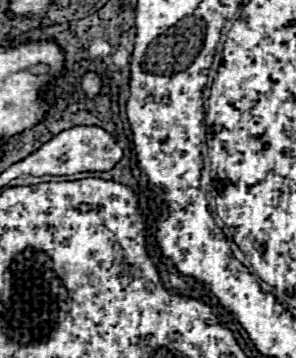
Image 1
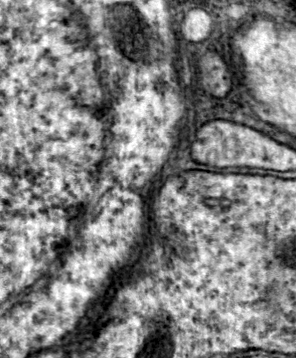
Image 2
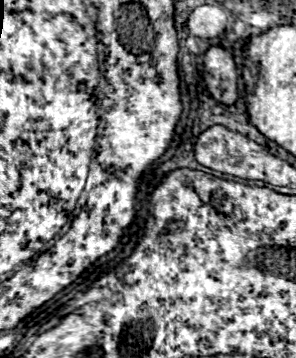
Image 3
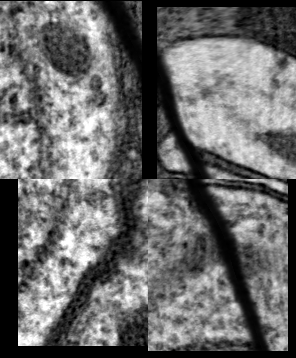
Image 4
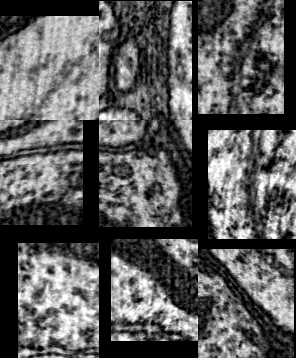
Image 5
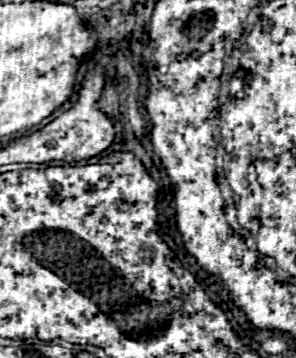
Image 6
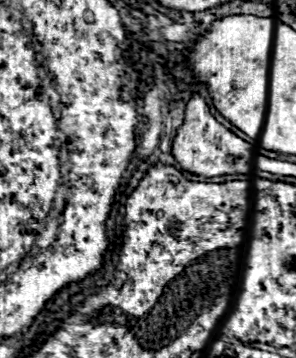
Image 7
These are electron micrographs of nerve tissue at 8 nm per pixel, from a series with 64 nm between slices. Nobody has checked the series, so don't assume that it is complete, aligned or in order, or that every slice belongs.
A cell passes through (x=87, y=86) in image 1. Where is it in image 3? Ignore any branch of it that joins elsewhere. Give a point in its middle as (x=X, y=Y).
(x=221, y=79)

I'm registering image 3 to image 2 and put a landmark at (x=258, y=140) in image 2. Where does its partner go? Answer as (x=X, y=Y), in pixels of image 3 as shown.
(x=260, y=154)

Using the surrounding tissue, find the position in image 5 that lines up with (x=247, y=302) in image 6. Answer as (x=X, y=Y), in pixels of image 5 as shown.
(x=278, y=305)

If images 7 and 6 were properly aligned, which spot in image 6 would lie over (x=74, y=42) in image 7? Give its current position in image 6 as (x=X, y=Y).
(x=207, y=35)

